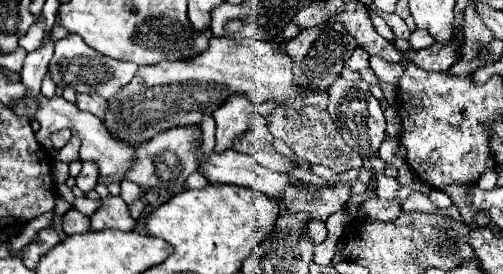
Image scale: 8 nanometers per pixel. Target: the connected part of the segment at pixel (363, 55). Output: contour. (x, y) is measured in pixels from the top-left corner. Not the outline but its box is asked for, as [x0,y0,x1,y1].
[345,48,370,72]

